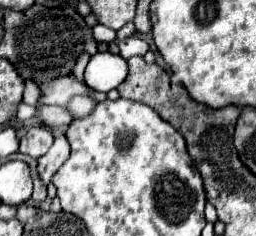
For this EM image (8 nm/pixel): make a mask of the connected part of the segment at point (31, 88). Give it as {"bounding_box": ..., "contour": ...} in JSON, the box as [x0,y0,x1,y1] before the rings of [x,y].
{"bounding_box":[22,79,40,106],"contour":[[[28,79],[25,82],[22,101],[28,105],[36,106],[38,97],[40,97],[40,93],[38,93],[38,85],[36,85],[32,79]]]}

